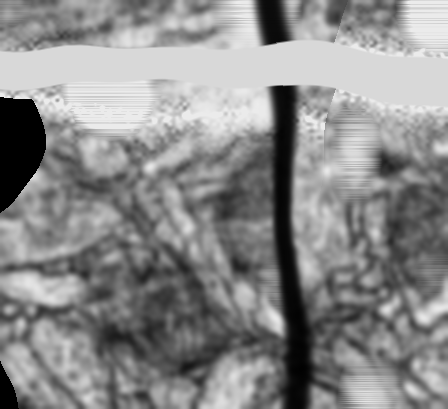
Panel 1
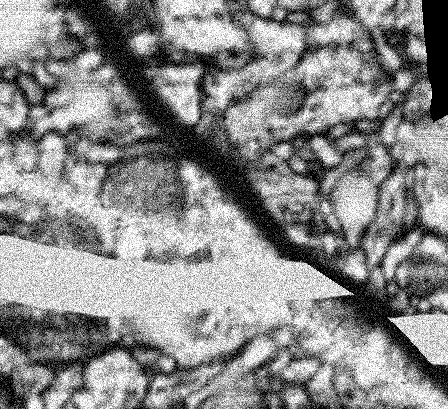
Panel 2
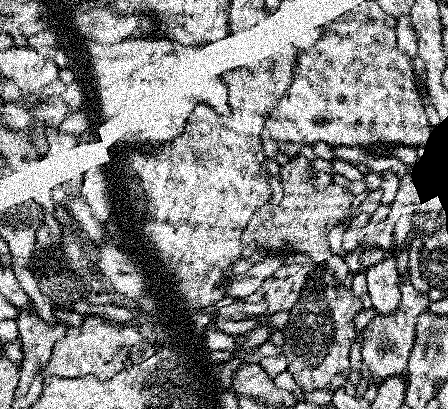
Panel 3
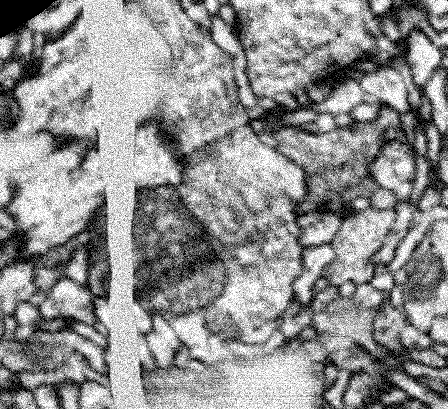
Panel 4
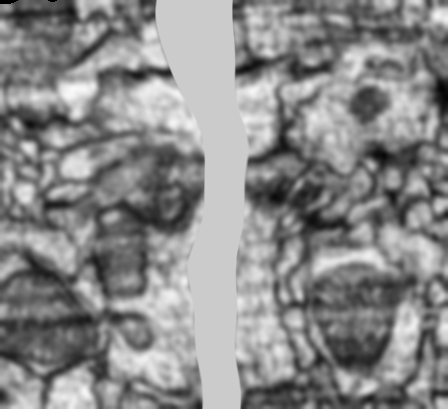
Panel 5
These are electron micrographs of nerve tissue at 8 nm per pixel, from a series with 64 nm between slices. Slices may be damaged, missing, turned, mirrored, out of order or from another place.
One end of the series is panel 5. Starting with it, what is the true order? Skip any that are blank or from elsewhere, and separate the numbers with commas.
5, 2, 1, 3, 4

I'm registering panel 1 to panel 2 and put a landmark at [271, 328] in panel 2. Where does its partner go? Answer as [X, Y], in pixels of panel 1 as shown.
[320, 292]

